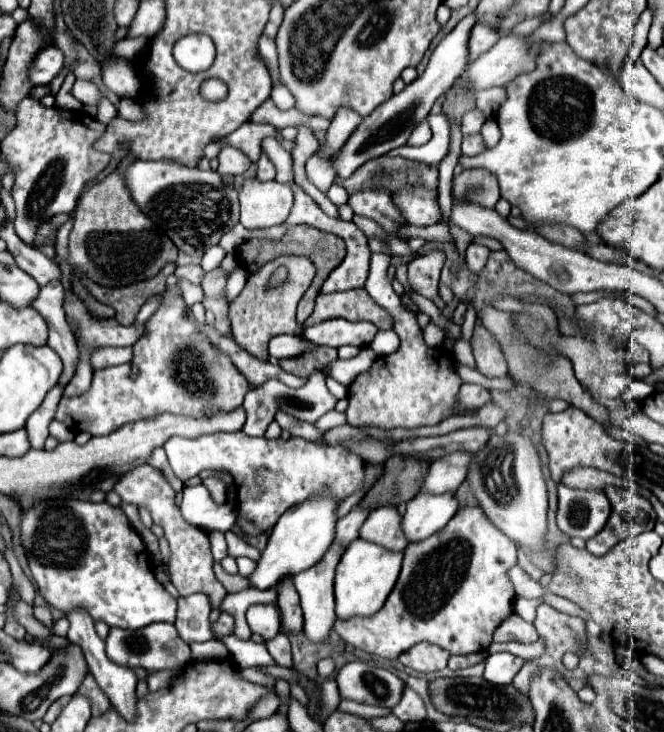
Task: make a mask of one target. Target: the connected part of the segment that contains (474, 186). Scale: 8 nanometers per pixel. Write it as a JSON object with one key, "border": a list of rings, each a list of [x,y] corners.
{"border":[[[485,168],[463,170],[453,178],[453,198],[469,198],[469,202],[477,202],[485,208],[495,208],[499,200],[499,184],[497,178]]]}

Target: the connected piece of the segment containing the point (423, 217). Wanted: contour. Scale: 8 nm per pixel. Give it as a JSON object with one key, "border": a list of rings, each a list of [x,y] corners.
{"border":[[[427,188],[401,190],[393,198],[393,202],[405,214],[409,224],[427,226],[427,224],[441,222],[441,210],[439,210],[439,204],[437,204],[437,194],[429,192]]]}

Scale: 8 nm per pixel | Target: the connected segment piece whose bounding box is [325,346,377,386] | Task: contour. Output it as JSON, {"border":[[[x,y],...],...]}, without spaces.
{"border":[[[367,346],[367,348],[361,348],[361,352],[359,352],[355,358],[349,358],[349,360],[337,358],[337,360],[333,360],[333,362],[329,364],[329,368],[325,370],[325,374],[331,376],[331,378],[335,378],[337,382],[349,386],[349,384],[355,380],[357,374],[369,370],[369,366],[373,364],[375,358],[377,358],[375,352]]]}

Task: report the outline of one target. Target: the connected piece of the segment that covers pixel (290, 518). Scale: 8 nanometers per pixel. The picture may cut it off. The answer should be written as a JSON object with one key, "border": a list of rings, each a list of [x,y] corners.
{"border":[[[311,498],[307,502],[301,502],[293,508],[289,508],[275,524],[275,528],[269,536],[267,548],[261,552],[261,558],[257,560],[255,572],[251,576],[247,576],[251,588],[267,590],[267,588],[279,584],[287,576],[299,574],[299,572],[315,566],[325,556],[325,550],[333,542],[335,508],[337,508],[337,502],[333,498]]]}

